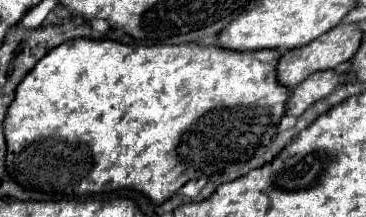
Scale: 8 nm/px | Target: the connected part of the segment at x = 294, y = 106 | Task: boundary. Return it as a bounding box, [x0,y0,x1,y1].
[286,70,344,116]

